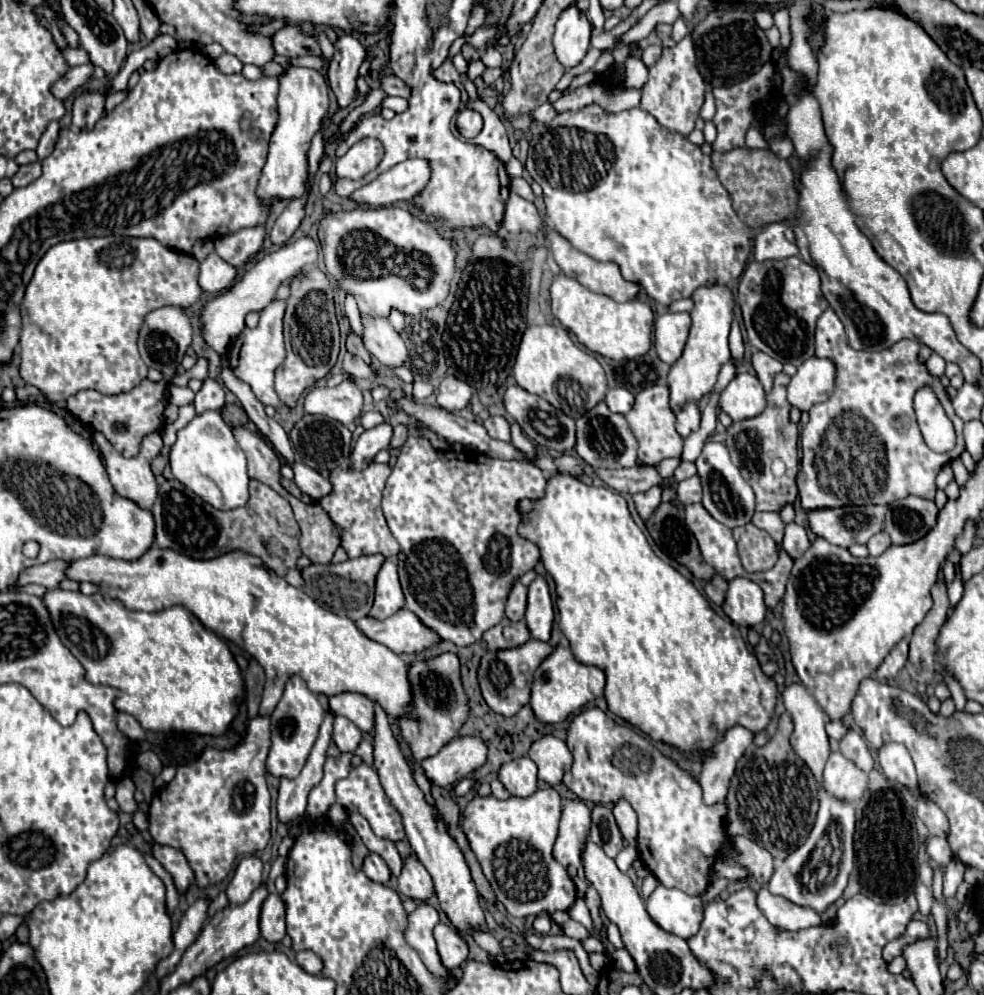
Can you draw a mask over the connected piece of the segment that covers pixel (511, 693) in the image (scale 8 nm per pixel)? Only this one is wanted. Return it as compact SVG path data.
M530 639L518 649L506 649L506 651L496 651L496 653L486 651L478 669L478 681L480 681L480 689L488 707L504 717L512 717L514 713L518 713L530 701L530 683L532 683L532 675L536 667L552 651L554 647L550 643L542 643L536 639Z

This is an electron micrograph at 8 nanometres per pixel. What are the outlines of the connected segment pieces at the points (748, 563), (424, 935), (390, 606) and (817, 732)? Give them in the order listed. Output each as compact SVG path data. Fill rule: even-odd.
M738 527L734 529L734 539L738 543L738 555L748 573L768 571L774 567L778 553L774 551L774 541L766 531L758 527Z
M418 903L418 907L408 913L408 927L404 931L404 939L412 949L418 951L420 959L432 973L448 977L448 969L442 965L442 961L438 961L438 951L432 937L432 929L438 921L438 911L432 905Z
M386 561L376 577L376 599L374 605L370 609L370 617L376 621L382 621L390 615L394 615L396 611L400 611L404 607L406 599L398 581L398 573L396 573L396 565L394 561Z
M792 683L792 685L784 687L784 691L782 691L782 703L784 703L784 707L790 713L792 723L794 723L794 731L792 731L790 743L794 745L794 751L806 761L806 765L810 765L810 771L814 773L814 777L820 781L822 779L822 769L824 769L826 759L830 755L828 735L826 735L826 729L824 729L826 715L822 713L822 709L818 709L818 703L814 701L814 697L800 683Z

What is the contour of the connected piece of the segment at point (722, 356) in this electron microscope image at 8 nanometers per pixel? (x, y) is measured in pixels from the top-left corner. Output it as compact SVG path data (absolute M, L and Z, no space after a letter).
M712 285L706 289L698 289L692 295L694 309L692 315L692 329L688 335L688 343L680 355L680 359L670 367L668 373L668 387L670 387L670 409L676 413L686 403L698 403L704 395L708 395L716 383L720 367L730 359L728 349L728 333L732 323L732 291L724 285Z

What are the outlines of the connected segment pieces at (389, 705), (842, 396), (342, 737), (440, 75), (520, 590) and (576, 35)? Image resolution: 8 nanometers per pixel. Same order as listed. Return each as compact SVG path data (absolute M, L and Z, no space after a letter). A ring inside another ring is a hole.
M154 545L136 561L122 561L102 555L72 561L66 575L68 579L96 583L106 599L120 599L128 609L134 611L162 611L170 605L182 605L192 611L204 627L250 653L266 671L266 685L258 715L270 715L274 711L276 703L282 697L284 685L292 675L300 675L306 681L308 689L316 695L332 697L346 691L362 693L378 703L394 721L412 715L408 665L382 643L368 639L348 617L338 617L336 613L320 607L306 593L302 593L302 589L288 585L286 579L278 575L276 579L272 579L272 573L262 565L262 561L258 561L258 557L250 557L246 553L226 553L222 557L216 557L214 561L194 561L186 555L174 553L172 549L160 549Z
M826 309L816 325L816 357L834 357L838 365L836 389L828 401L816 403L810 409L810 421L800 433L802 445L802 461L796 477L802 507L822 509L822 507L842 507L842 505L890 505L908 495L916 495L922 499L934 499L936 495L936 475L938 471L960 457L964 451L962 439L962 419L954 413L950 399L944 393L940 379L932 377L922 363L918 363L918 341L902 339L884 351L854 351L848 345L848 337L844 333L844 325L834 313L834 309ZM928 385L936 397L940 399L948 419L956 427L956 447L948 453L934 453L926 443L916 423L914 413L914 395L920 387Z
M336 717L334 719L334 733L332 739L336 743L336 747L342 753L354 753L354 749L358 747L358 743L362 741L362 731L346 717Z
M444 61L444 63L434 71L434 77L440 79L440 81L446 81L446 83L456 83L456 81L460 81L460 75L458 75L458 71L452 67L450 61Z
M518 581L514 589L508 595L508 605L506 605L506 617L510 621L522 621L526 613L526 593L528 589Z
M568 7L556 21L554 51L564 69L576 67L590 47L590 21L576 7Z

